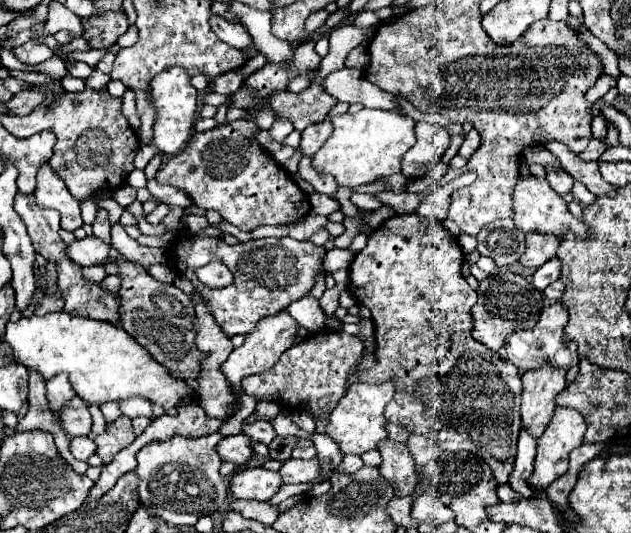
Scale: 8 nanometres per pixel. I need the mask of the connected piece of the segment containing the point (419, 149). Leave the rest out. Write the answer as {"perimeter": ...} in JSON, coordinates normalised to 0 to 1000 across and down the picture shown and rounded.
{"perimeter":[[[661,229],[658,255],[661,270],[645,281],[635,304],[635,323],[645,334],[667,334],[680,319],[686,319],[699,304],[702,285],[712,278],[712,248],[702,236]]]}

